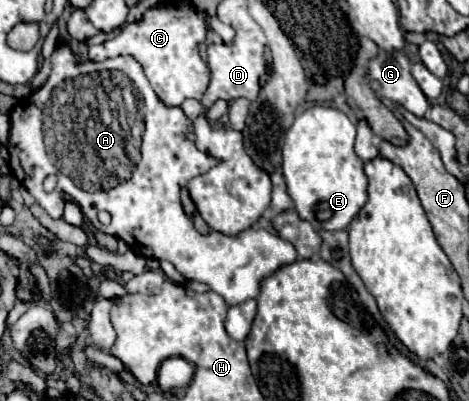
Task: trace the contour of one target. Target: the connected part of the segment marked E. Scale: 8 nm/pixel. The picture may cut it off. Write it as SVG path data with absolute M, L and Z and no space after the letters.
M321 105L309 107L301 115L297 115L295 123L289 127L285 135L281 169L285 175L287 191L295 203L295 211L301 215L301 219L309 221L315 231L347 229L367 201L367 177L363 173L363 161L355 155L353 147L355 147L355 125L351 123L351 119L343 111Z

